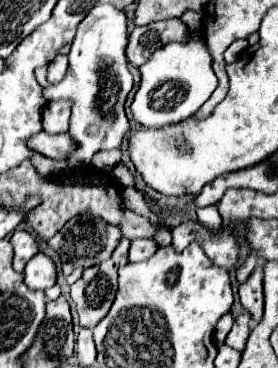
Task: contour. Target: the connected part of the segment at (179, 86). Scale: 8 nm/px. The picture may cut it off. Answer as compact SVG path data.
M190 36L190 42L186 44L172 42L164 48L158 48L150 62L140 68L140 74L140 88L130 110L134 120L146 128L162 128L190 118L212 96L218 82L206 44L194 40L194 36Z

